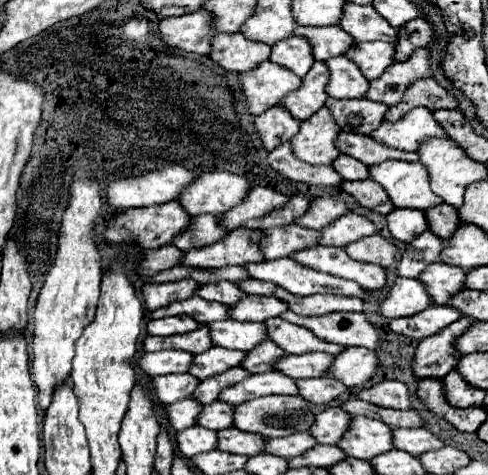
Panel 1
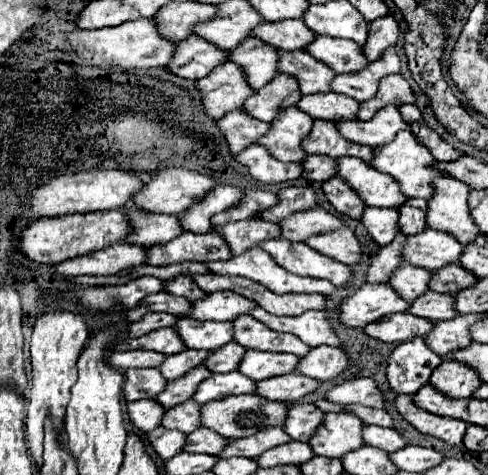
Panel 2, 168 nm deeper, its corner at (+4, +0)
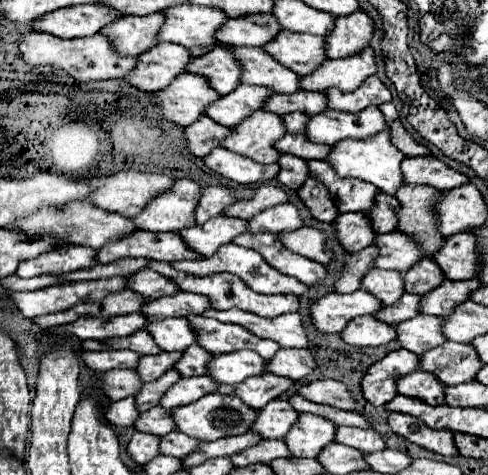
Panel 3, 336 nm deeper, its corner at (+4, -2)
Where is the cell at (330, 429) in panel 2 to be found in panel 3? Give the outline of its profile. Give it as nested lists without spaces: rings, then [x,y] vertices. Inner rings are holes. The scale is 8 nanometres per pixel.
[[[298,415],[298,423],[284,437],[286,447],[294,457],[316,457],[322,447],[334,441],[336,425],[318,415]]]

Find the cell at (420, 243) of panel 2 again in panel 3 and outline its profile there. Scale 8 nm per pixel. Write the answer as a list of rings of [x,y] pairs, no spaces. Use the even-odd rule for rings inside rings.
[[[398,231],[378,233],[374,245],[378,247],[378,259],[374,259],[372,267],[378,269],[394,269],[406,273],[414,263],[424,259],[418,243]]]

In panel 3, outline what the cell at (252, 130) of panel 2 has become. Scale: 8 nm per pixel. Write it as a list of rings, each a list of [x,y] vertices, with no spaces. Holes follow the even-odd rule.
[[[202,115],[202,119],[196,119],[192,125],[188,125],[184,129],[184,137],[186,137],[186,149],[194,155],[194,157],[204,157],[206,151],[212,151],[214,147],[220,145],[220,141],[230,133],[230,127],[222,127],[218,123],[214,123],[212,119],[208,119],[206,115]]]

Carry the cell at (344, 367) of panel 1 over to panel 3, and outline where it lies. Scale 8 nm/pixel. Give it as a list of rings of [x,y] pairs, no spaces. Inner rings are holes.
[[[280,349],[274,359],[266,361],[266,371],[298,381],[314,371],[314,365],[316,363],[310,349]]]

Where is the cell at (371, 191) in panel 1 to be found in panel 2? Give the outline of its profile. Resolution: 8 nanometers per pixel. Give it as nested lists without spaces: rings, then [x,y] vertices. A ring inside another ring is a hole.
[[[332,177],[324,181],[322,189],[338,213],[344,213],[352,219],[362,217],[362,209],[366,209],[366,205],[362,205],[362,199],[358,199],[354,189],[350,189],[350,185],[344,185],[340,177]]]

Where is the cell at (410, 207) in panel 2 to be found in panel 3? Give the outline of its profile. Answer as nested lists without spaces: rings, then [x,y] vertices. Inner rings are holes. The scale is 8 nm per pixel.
[[[378,193],[378,199],[374,199],[374,207],[370,213],[370,223],[374,223],[374,231],[378,233],[390,233],[396,229],[396,213],[398,213],[398,201],[392,195]]]

